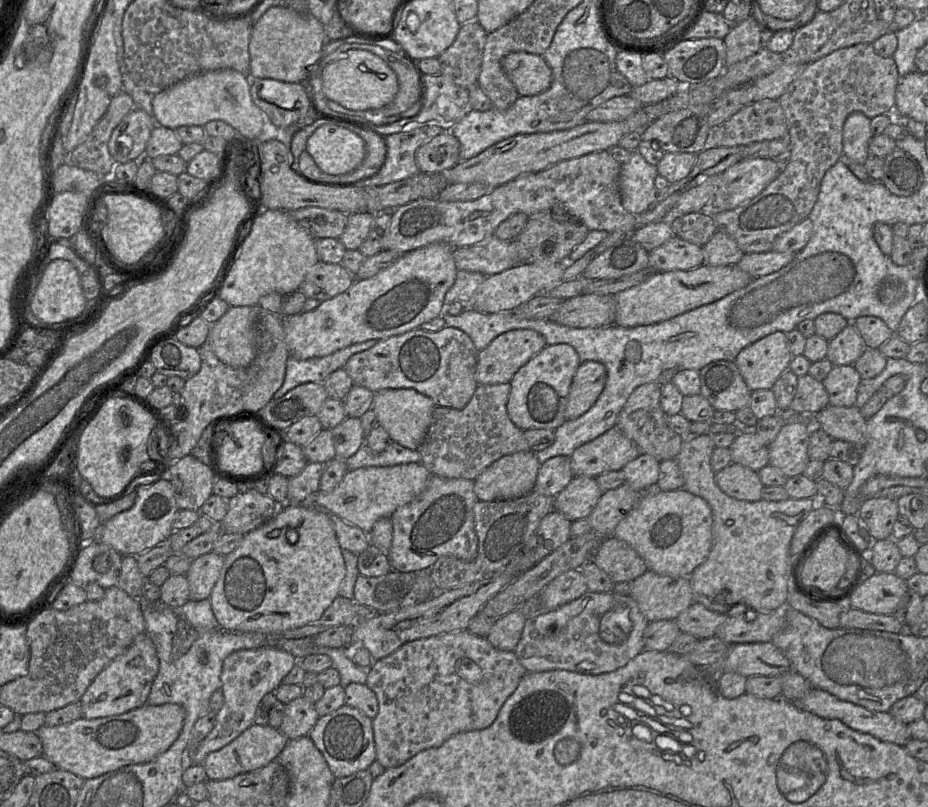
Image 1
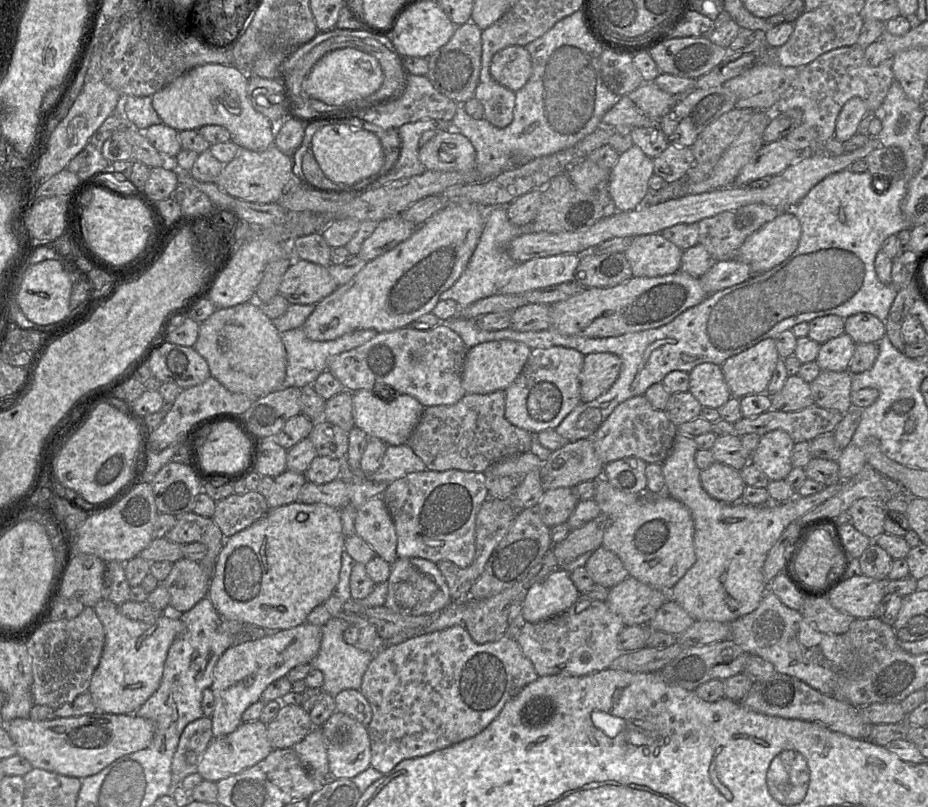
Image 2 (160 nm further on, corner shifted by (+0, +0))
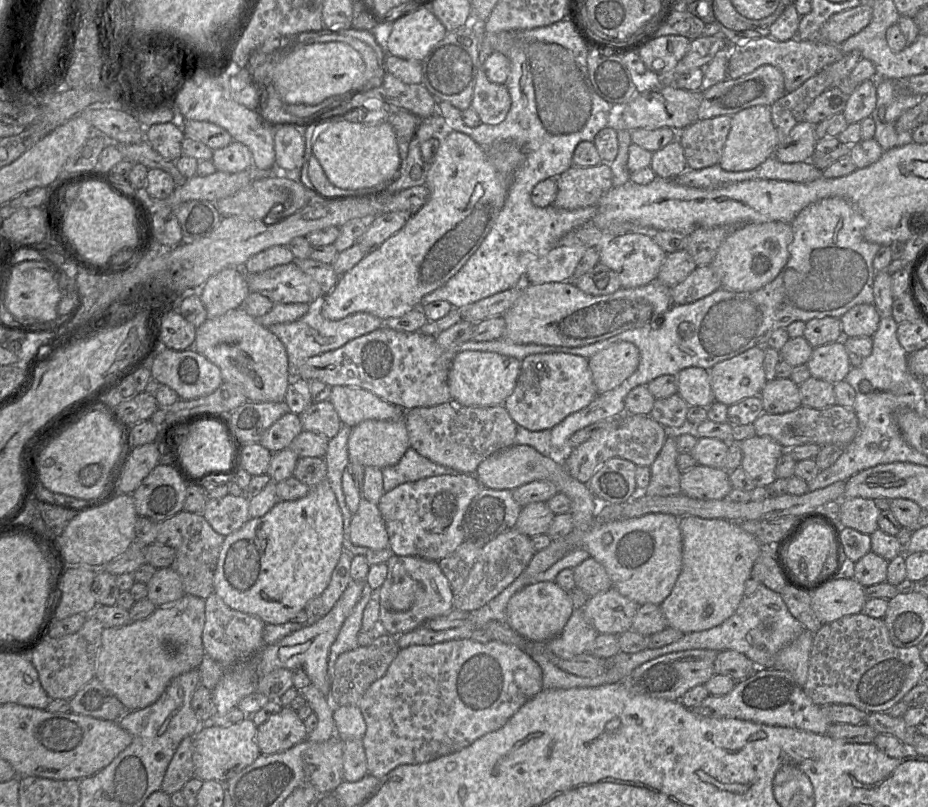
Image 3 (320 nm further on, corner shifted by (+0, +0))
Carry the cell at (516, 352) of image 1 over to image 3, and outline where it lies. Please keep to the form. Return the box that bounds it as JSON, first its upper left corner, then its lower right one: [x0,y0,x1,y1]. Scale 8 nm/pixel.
[448,351,521,407]

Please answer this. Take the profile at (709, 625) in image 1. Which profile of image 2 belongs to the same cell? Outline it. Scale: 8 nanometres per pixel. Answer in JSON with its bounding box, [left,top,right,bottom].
[647,599,695,635]

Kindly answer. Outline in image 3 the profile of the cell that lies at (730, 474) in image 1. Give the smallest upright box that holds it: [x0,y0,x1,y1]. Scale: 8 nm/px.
[680,464,732,500]

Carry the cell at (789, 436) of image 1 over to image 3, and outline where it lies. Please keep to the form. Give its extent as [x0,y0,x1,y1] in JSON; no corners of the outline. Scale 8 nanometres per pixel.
[740,436,785,487]

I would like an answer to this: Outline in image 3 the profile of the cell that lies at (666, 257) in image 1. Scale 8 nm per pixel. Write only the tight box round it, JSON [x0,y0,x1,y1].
[600,232,666,288]

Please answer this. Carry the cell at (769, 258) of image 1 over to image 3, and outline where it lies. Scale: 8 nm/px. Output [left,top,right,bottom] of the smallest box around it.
[671,265,722,305]

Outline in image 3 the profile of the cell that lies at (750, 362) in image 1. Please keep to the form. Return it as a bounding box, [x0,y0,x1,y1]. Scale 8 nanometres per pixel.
[709,347,767,406]

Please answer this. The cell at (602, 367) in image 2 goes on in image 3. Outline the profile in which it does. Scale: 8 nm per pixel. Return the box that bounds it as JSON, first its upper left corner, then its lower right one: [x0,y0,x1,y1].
[588,342,640,394]

